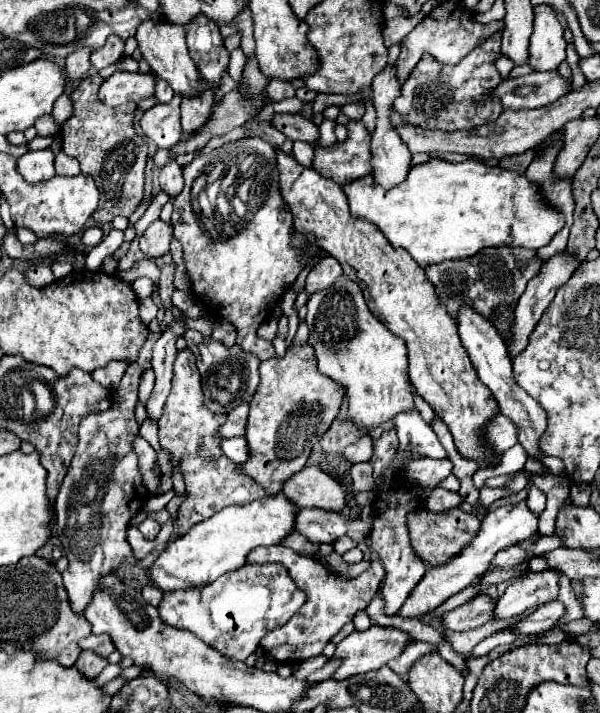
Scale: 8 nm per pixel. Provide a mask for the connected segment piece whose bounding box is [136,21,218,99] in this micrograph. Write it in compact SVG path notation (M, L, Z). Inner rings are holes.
M144 21L140 27L138 27L138 33L136 33L136 41L138 41L138 47L142 51L142 57L150 63L152 71L170 83L174 95L180 95L182 99L186 97L196 97L200 95L202 91L206 89L216 89L218 85L216 83L208 83L200 77L194 61L190 59L188 55L188 49L186 49L186 33L184 33L184 27L180 25L154 25L152 21Z

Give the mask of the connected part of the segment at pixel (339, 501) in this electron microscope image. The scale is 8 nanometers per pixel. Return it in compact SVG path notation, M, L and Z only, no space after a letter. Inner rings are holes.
M304 467L300 473L294 473L284 483L282 493L300 509L322 507L330 511L342 511L344 507L342 485L318 467Z

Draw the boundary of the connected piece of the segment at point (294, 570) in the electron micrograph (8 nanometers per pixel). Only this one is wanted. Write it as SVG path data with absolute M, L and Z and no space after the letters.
M276 545L270 549L254 549L250 553L250 563L280 563L288 569L294 583L308 595L308 601L300 607L300 611L280 629L274 629L270 635L266 635L260 643L264 653L272 657L274 661L304 661L308 657L320 655L324 645L346 625L352 621L356 611L362 611L368 607L368 603L378 595L380 585L384 581L384 569L382 561L374 559L370 567L354 577L354 579L340 579L332 571L328 571L318 559L304 557L294 553L292 549L284 545Z

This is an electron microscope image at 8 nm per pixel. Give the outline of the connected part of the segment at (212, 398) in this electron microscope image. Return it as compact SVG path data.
M190 329L184 337L188 341L190 351L196 355L196 365L202 375L202 389L204 389L204 401L206 407L214 413L230 413L236 409L236 405L242 405L244 401L250 401L256 393L256 387L260 383L258 365L260 359L254 353L242 351L238 345L226 347L222 341L216 341L212 337L204 337L202 333Z

